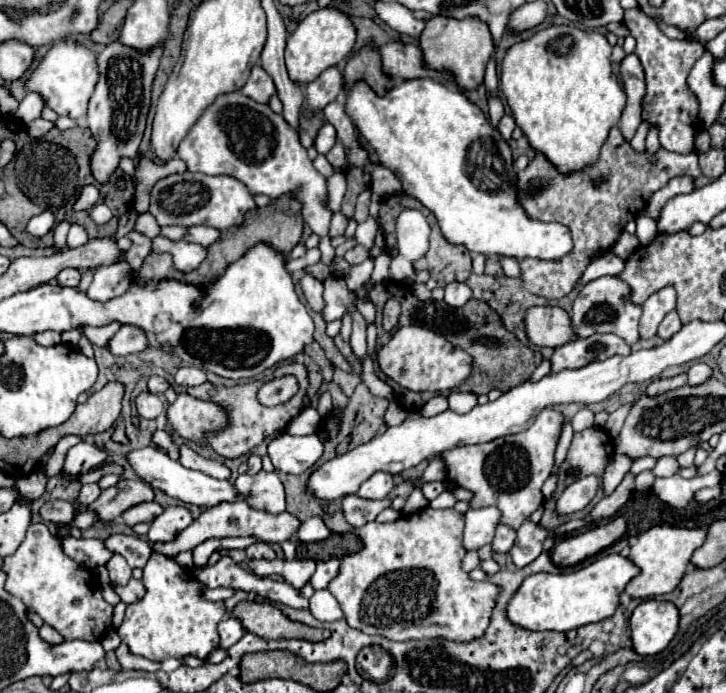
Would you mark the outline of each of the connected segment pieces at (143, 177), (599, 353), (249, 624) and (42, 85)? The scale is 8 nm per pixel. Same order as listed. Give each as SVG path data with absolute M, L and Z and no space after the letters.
M141 157L135 169L137 189L135 189L135 211L145 213L149 209L149 189L155 185L155 181L173 175L173 173L185 173L187 167L179 157L173 157L169 161L157 161L149 157Z
M595 333L587 339L575 339L555 349L551 357L553 373L563 369L579 369L591 361L609 359L611 355L629 355L631 347L617 335Z
M241 601L235 605L235 619L243 623L243 627L263 639L307 639L307 641L323 641L323 629L315 629L297 621L287 619L281 609L271 603L255 603Z
M57 43L51 47L49 55L41 61L41 65L27 81L27 91L39 91L47 99L47 105L57 115L69 115L73 119L81 119L87 115L87 103L95 89L97 77L99 73L95 53L89 47L83 47L79 43Z

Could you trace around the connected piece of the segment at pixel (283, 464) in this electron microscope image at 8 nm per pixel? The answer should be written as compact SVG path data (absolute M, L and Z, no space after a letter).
M281 433L269 443L269 457L277 471L283 473L305 473L323 455L323 441L317 435L295 437Z

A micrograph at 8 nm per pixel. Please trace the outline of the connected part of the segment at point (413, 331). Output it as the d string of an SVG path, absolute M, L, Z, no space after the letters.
M419 325L397 329L391 341L377 353L377 361L389 379L411 391L449 391L459 387L471 373L471 357L463 349L451 345L435 331Z

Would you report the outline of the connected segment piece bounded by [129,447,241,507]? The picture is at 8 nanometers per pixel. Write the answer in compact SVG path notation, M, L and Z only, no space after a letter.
M143 447L143 449L131 451L131 453L129 453L129 461L131 461L135 473L137 473L145 483L149 483L151 487L157 487L157 489L165 491L167 495L171 495L171 497L175 497L175 499L181 499L181 501L185 501L185 503L201 505L201 507L213 507L213 505L217 505L217 503L221 503L221 501L241 499L241 495L235 491L235 487L229 485L229 481L221 481L221 479L203 475L201 471L191 471L191 469L183 467L181 463L173 461L167 453L163 453L163 451L157 449L157 447Z

